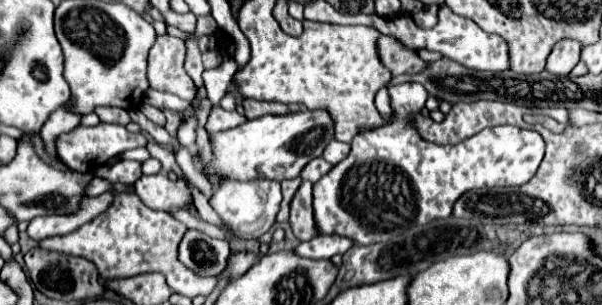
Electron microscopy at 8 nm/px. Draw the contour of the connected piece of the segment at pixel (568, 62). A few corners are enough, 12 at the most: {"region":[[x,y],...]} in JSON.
{"region":[[561,39],[547,57],[547,71],[569,75],[579,63],[581,43]]}

